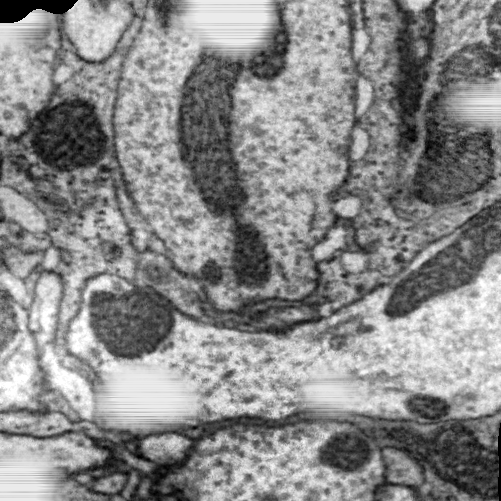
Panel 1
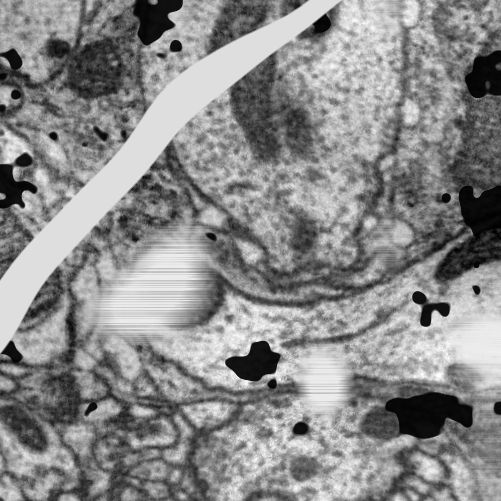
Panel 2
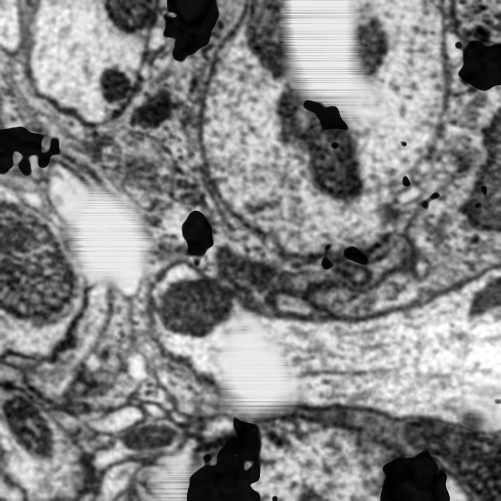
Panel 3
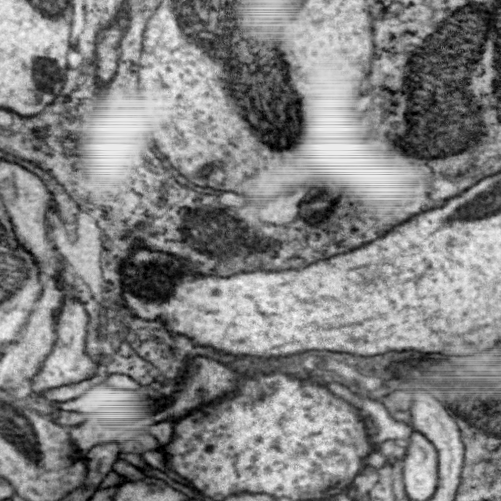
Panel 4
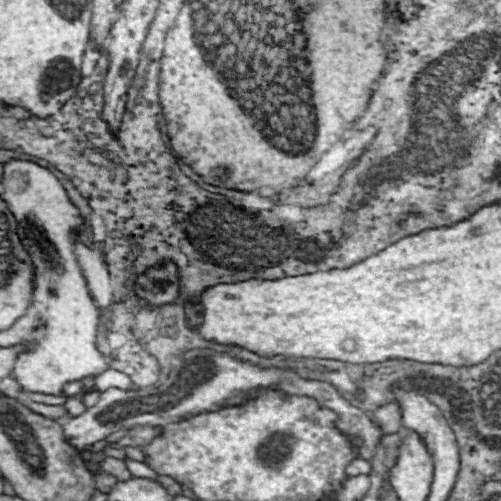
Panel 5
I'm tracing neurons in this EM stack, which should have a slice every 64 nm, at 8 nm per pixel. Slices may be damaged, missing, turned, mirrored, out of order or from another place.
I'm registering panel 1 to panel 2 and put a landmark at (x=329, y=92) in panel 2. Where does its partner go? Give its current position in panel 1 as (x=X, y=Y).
(x=282, y=128)

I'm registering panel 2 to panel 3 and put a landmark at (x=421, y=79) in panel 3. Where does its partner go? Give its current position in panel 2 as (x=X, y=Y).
(x=376, y=38)

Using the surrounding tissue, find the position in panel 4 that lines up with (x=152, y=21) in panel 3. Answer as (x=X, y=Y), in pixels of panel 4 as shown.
(x=74, y=0)

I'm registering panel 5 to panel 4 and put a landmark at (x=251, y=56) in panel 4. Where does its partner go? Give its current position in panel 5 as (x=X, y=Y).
(x=268, y=61)

